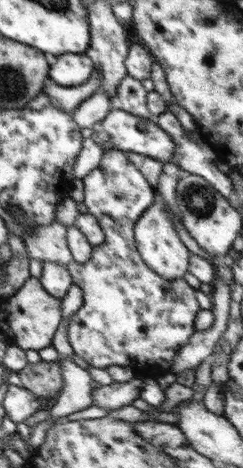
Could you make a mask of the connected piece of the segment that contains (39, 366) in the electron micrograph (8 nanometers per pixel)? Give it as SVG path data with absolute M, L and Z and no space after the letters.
M60 356L54 362L28 363L22 370L17 372L22 387L31 390L48 405L52 404L50 398L58 398L60 389L64 385L62 368L60 368L60 361L64 358L65 356Z

